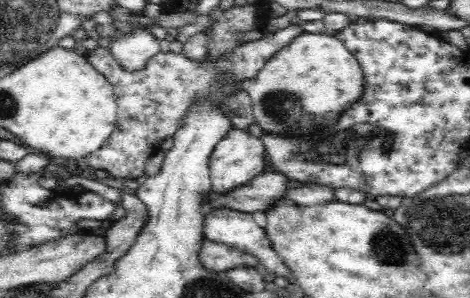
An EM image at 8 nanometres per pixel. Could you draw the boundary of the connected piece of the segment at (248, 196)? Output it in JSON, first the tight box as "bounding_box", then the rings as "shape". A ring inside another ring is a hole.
{"bounding_box":[209,169,293,213],"shape":[[[279,169],[267,170],[263,174],[259,174],[257,178],[251,180],[249,184],[235,188],[233,192],[223,195],[210,195],[209,208],[213,207],[231,207],[233,210],[239,210],[246,213],[251,212],[267,212],[267,208],[271,208],[271,204],[283,200],[283,196],[289,192],[289,184],[293,179]]]}

